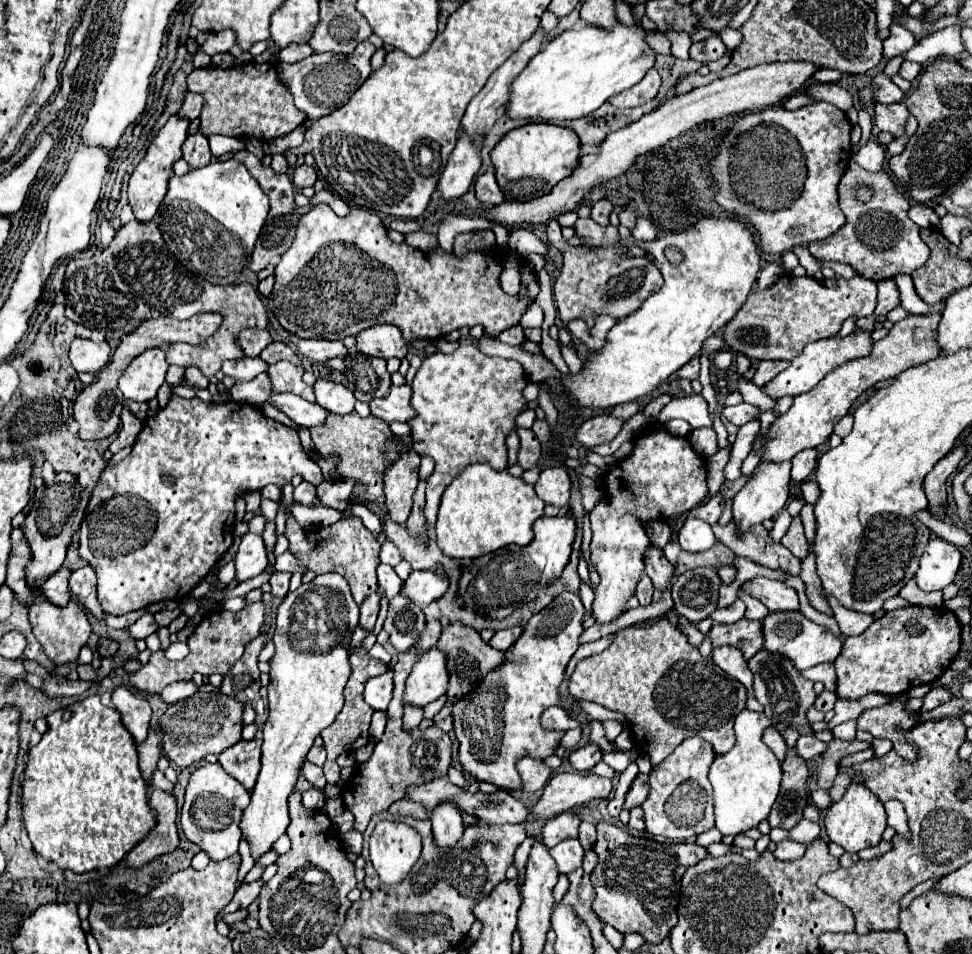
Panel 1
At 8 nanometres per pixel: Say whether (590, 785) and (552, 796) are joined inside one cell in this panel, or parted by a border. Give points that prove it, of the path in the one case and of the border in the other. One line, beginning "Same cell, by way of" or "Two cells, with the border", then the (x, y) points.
Same cell, by way of (567, 797)

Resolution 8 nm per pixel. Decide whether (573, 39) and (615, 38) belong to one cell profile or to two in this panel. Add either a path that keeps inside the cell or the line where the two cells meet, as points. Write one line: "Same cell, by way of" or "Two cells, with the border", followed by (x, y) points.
Same cell, by way of (595, 44)

